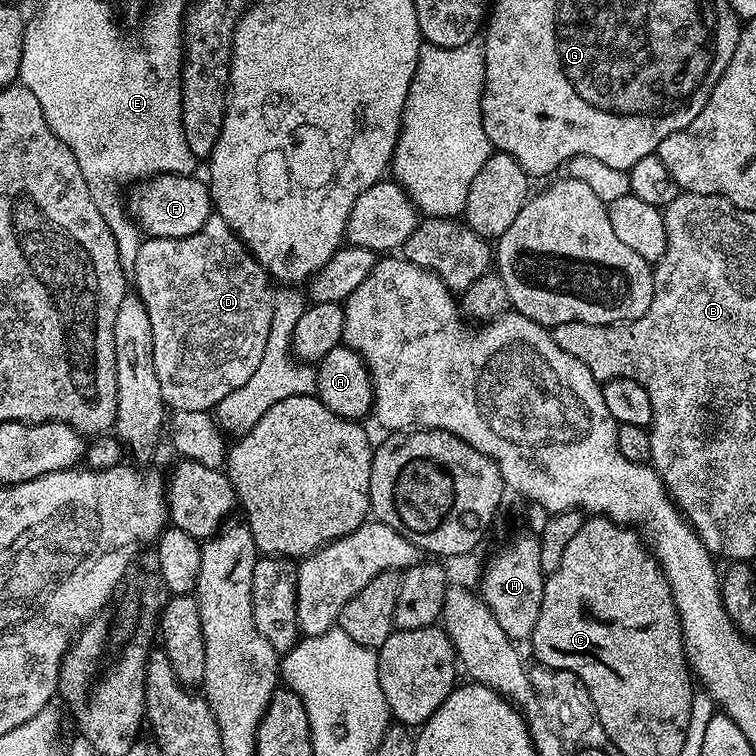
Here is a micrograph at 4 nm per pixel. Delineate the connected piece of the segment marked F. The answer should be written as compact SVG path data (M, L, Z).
M167 172L161 176L149 176L139 181L136 188L126 196L126 211L136 221L141 233L149 237L182 238L202 230L202 226L213 215L214 205L209 185L199 175L179 176Z

